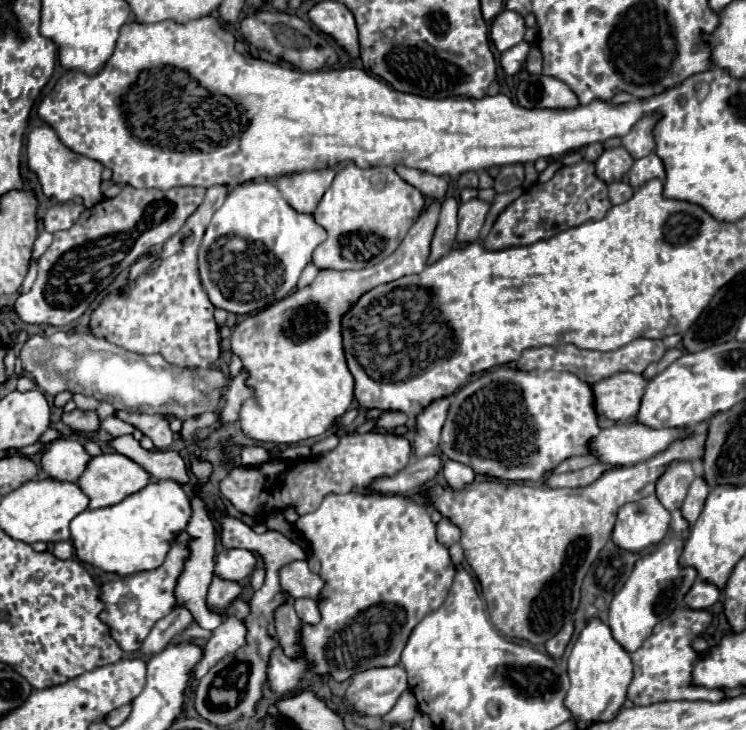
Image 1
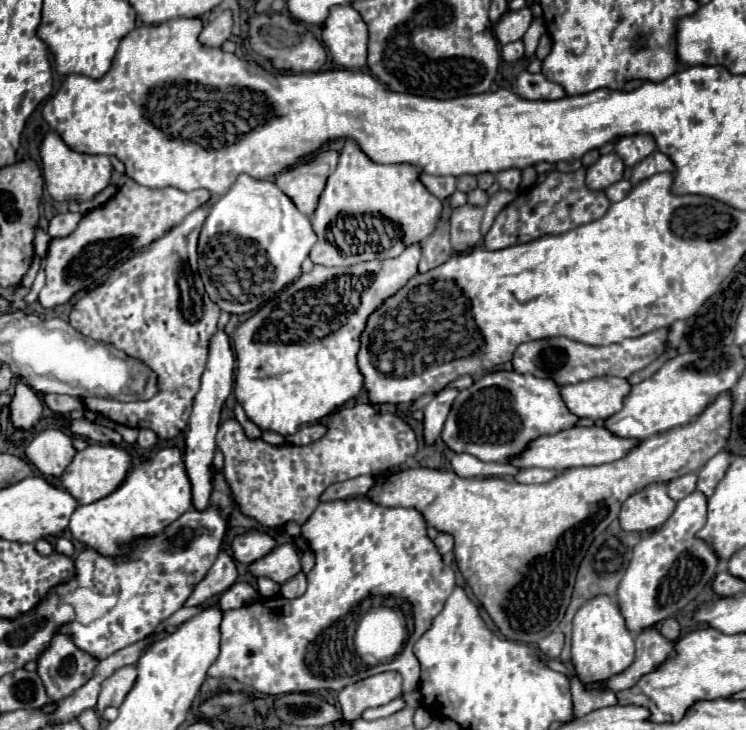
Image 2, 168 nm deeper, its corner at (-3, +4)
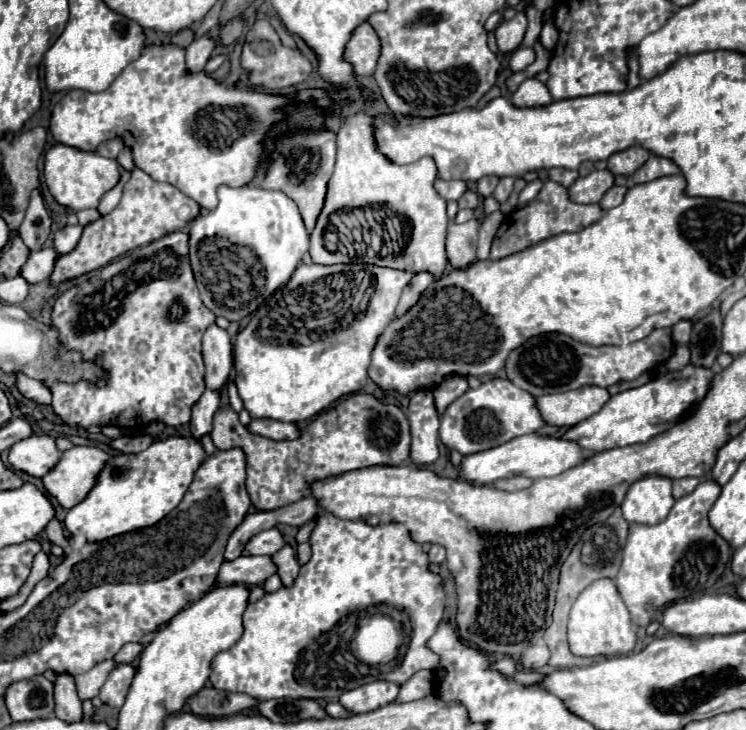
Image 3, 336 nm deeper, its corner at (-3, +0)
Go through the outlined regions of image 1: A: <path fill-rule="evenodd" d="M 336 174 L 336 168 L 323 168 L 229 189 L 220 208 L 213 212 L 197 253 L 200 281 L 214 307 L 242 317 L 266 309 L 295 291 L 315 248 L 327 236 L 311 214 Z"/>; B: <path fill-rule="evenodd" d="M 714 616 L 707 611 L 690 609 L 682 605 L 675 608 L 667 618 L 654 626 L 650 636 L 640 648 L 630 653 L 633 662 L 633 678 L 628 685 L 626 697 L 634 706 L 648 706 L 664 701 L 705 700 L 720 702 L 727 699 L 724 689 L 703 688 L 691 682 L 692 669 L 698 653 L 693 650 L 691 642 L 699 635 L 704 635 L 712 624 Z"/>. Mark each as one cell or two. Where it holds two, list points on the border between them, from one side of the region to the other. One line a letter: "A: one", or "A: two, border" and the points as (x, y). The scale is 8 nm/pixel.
A: two, border (274, 180), (273, 182), (279, 193), (297, 211), (310, 215)
B: one

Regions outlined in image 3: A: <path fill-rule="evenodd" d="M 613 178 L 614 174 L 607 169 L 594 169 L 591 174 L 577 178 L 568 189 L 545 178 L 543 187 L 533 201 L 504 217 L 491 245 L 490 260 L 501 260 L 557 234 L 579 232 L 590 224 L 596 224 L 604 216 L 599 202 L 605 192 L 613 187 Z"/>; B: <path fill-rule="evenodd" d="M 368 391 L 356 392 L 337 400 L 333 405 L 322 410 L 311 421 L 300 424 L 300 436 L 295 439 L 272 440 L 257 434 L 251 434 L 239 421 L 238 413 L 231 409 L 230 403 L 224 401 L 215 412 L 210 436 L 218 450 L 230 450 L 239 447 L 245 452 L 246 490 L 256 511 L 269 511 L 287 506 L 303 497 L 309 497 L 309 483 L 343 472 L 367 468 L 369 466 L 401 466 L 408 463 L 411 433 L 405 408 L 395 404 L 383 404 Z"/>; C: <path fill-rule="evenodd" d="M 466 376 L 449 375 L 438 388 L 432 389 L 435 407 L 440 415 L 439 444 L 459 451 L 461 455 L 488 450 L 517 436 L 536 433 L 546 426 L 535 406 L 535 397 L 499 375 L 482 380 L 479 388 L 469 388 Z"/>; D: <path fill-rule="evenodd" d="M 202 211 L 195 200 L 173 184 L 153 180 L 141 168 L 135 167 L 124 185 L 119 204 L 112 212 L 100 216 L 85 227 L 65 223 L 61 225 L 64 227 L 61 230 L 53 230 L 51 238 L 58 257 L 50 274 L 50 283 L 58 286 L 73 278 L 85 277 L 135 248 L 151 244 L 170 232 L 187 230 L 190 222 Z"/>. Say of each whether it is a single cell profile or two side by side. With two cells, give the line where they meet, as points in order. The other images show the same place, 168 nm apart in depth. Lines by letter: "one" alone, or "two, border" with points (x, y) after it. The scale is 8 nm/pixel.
A: two, border (567, 189), (567, 195), (572, 201), (586, 204), (598, 203)
B: one
C: two, border (470, 389), (459, 395), (439, 414)
D: two, border (84, 227), (76, 246), (71, 251), (58, 256)

